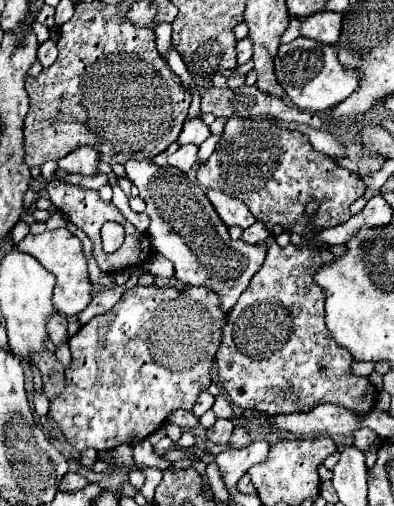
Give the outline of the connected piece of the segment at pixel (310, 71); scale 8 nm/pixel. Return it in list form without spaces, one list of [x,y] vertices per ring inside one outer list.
[[[296,38],[282,44],[274,58],[274,72],[278,84],[286,90],[288,98],[300,108],[310,112],[324,112],[346,100],[358,88],[358,74],[346,72],[336,58],[334,46],[320,44],[310,38]]]

